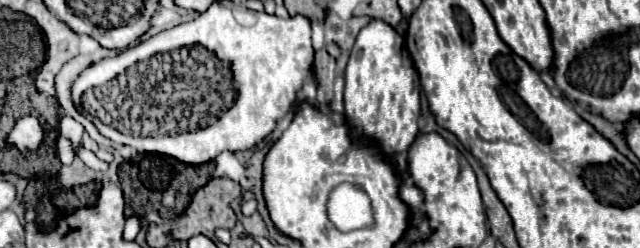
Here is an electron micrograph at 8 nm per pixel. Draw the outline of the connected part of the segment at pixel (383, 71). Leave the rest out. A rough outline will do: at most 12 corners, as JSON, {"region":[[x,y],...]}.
{"region":[[382,19],[356,37],[344,113],[398,159],[418,135],[420,79]]}

